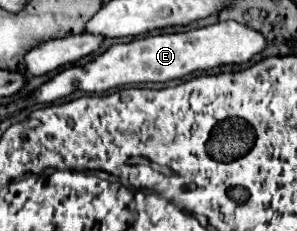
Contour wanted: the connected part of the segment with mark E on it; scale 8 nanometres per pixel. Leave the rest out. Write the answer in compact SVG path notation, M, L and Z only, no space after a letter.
M220 21L202 29L192 29L186 33L170 33L135 38L130 43L116 43L94 61L82 65L72 65L62 69L50 81L46 81L34 95L34 103L54 103L60 97L74 93L74 87L84 93L104 93L122 85L138 83L168 83L172 79L186 77L194 71L206 71L228 63L246 63L256 53L266 47L262 35L236 21Z

